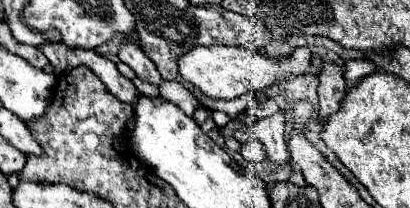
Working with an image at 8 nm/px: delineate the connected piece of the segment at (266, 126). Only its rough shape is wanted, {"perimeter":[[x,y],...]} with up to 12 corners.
{"perimeter":[[285,110],[259,120],[251,132],[235,130],[245,144],[257,138],[269,160],[283,164],[285,144]]}

